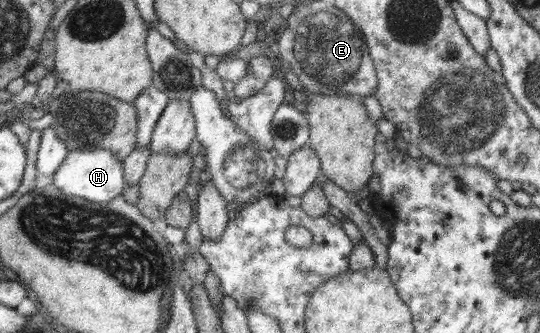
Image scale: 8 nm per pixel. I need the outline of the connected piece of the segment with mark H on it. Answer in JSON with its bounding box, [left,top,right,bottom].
[52,149,126,204]

